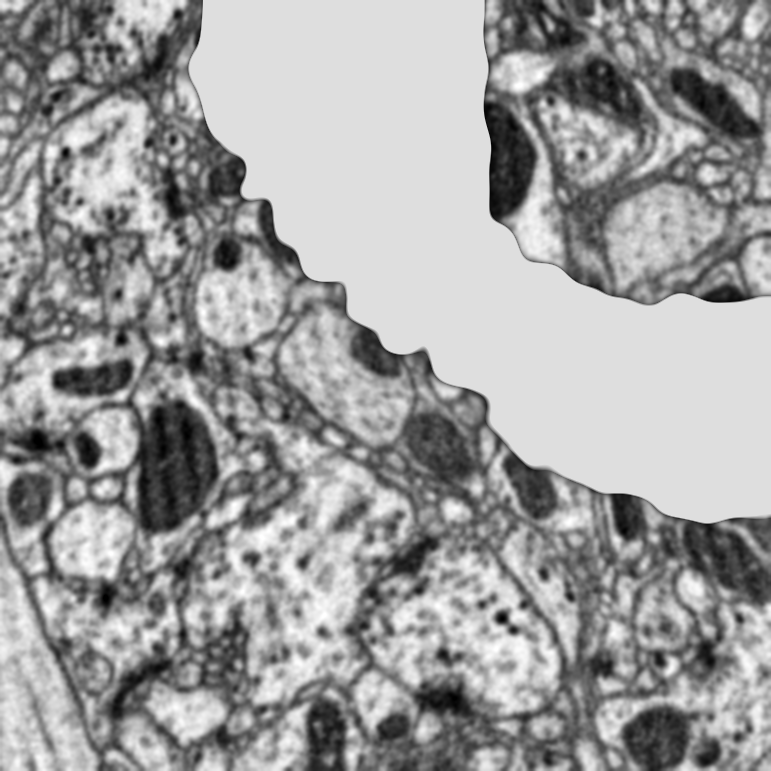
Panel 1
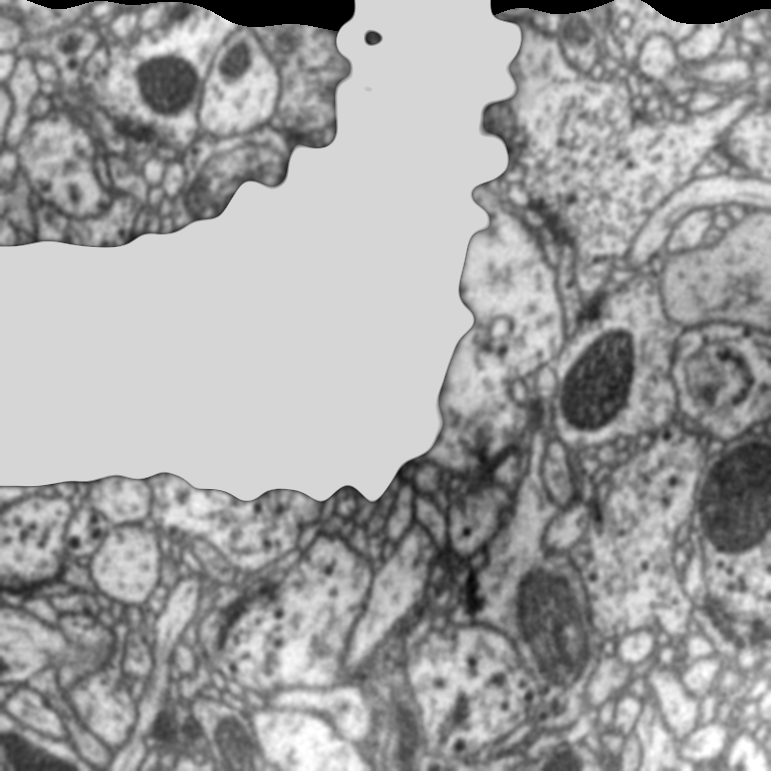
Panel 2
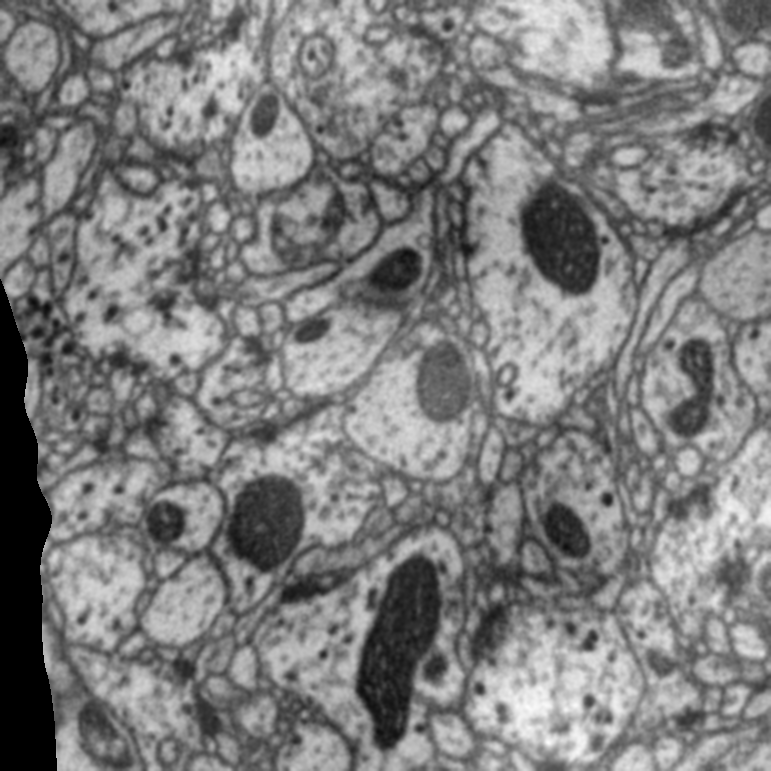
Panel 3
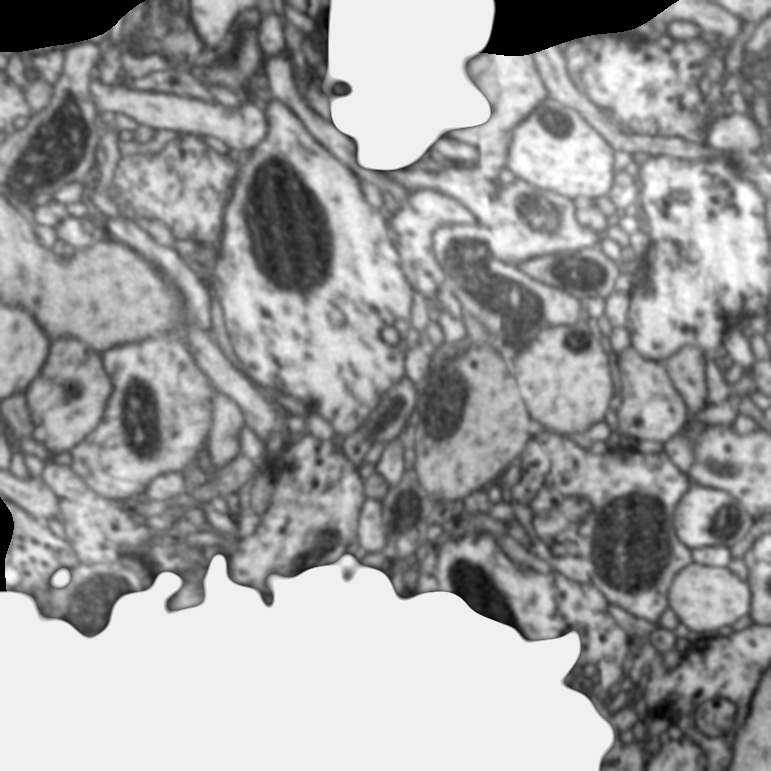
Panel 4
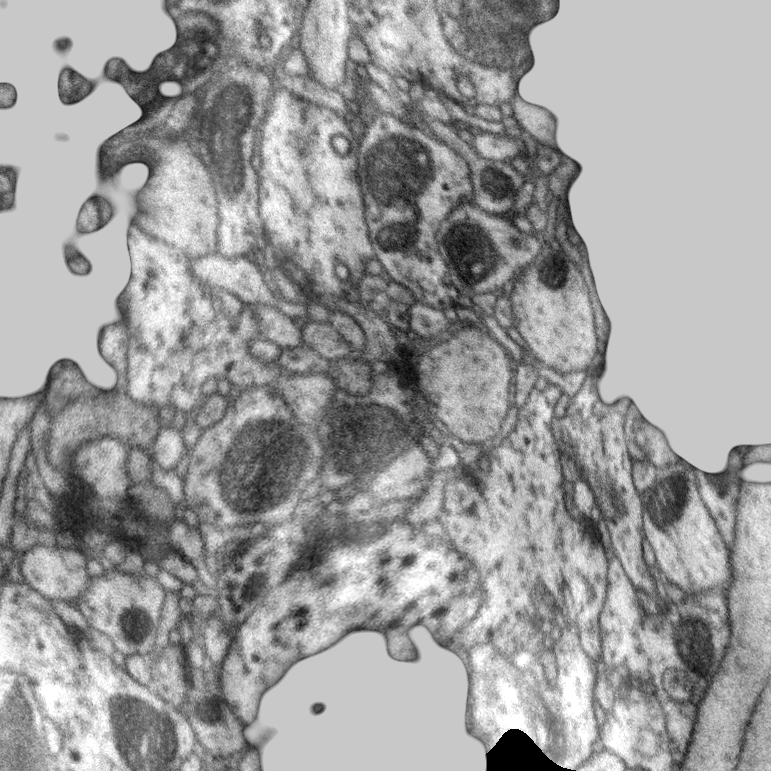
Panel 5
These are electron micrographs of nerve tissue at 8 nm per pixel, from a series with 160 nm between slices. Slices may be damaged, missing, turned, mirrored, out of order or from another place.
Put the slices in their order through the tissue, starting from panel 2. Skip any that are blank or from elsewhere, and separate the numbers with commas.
2, 3, 4, 1, 5

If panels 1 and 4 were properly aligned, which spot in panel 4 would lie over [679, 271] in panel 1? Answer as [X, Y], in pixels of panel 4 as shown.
[126, 341]

